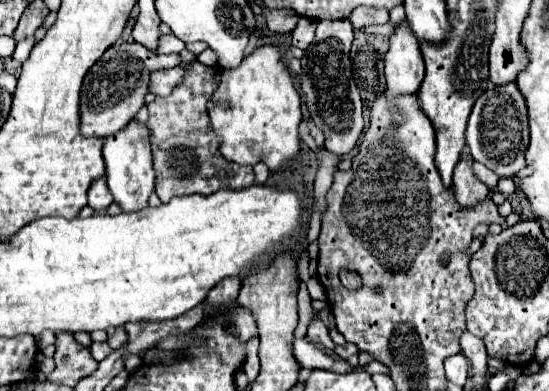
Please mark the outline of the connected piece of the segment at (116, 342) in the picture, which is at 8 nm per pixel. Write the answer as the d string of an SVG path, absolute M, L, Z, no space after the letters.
M110 328L108 330L108 344L112 350L118 350L126 344L128 340L128 334L126 334L126 328Z

